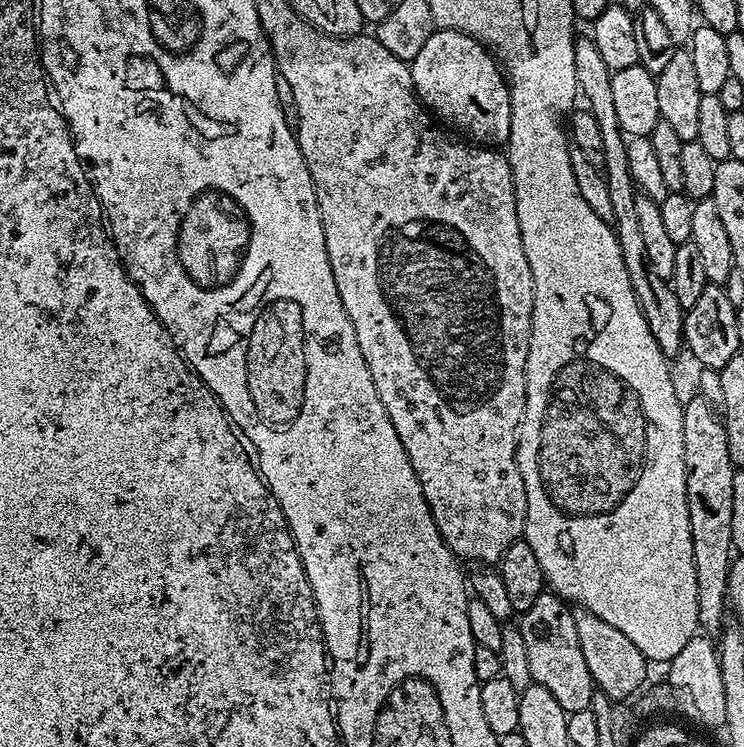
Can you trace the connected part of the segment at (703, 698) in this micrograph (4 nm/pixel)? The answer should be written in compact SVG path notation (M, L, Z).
M708 634L692 636L690 642L686 642L686 646L682 646L682 650L667 661L666 668L666 683L674 690L679 711L684 711L685 718L704 728L723 729L726 722L726 693L722 687L720 654L713 637Z

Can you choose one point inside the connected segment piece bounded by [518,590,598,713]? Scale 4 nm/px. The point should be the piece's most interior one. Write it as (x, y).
(549, 628)

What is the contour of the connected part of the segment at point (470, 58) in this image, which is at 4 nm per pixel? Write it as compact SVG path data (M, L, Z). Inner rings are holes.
M437 30L430 38L426 38L422 50L418 50L418 58L410 61L410 67L416 95L420 97L421 104L428 109L429 113L435 114L445 125L453 124L457 128L455 131L461 137L477 145L507 145L510 138L510 94L508 93L510 84L501 65L485 45L465 32Z

